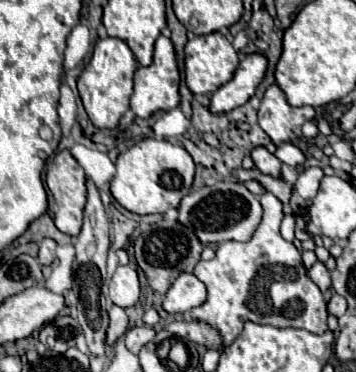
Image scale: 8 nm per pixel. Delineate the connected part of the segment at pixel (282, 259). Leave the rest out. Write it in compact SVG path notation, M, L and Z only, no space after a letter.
M263 192L259 196L263 206L263 220L251 242L223 242L217 246L213 260L201 260L193 274L207 286L207 302L191 310L193 320L203 320L221 336L221 346L229 346L243 330L245 322L269 324L275 328L303 328L313 334L327 330L325 298L317 284L309 278L301 262L301 252L281 238L279 226L283 220L281 202Z

